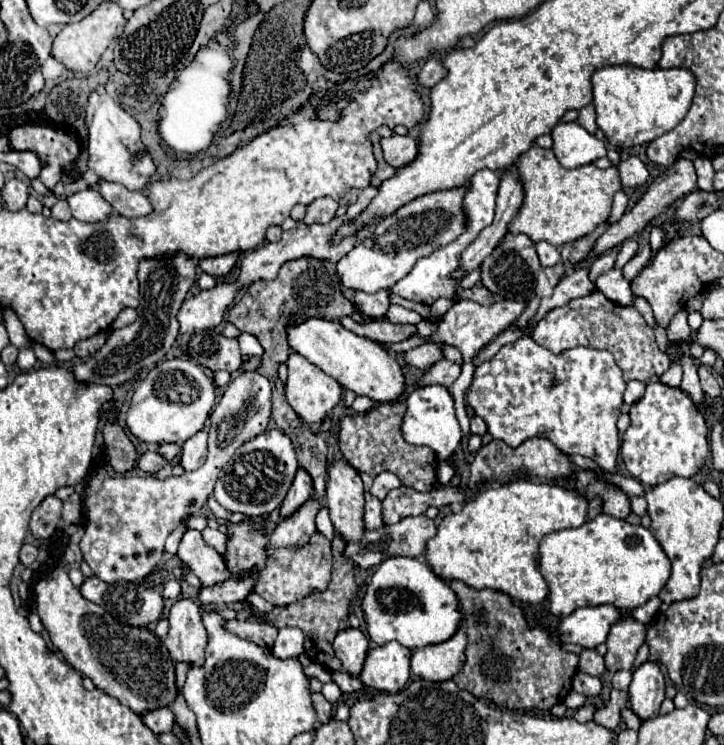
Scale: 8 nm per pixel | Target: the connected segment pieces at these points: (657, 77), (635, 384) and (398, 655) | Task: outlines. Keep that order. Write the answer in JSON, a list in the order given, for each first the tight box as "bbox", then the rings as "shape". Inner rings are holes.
[{"bbox":[592,64,696,148],"shape":[[[616,64],[596,70],[592,74],[592,86],[598,128],[612,146],[630,148],[656,140],[656,136],[672,130],[688,114],[696,90],[696,76],[686,68],[646,70],[630,64]]]},{"bbox":[624,380,646,404],"shape":[[[638,380],[628,382],[626,392],[624,392],[624,402],[626,402],[626,404],[634,404],[636,400],[640,400],[640,396],[644,394],[644,388],[646,388],[644,382],[638,382]]]},{"bbox":[360,642,412,692],"shape":[[[398,642],[374,646],[366,656],[360,680],[382,692],[400,692],[410,678],[410,658],[412,650]]]}]

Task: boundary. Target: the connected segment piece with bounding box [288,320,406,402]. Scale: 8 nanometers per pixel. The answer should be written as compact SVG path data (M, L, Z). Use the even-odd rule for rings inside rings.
M306 320L300 326L288 328L288 342L308 362L336 378L342 388L368 396L374 402L396 402L406 392L406 378L398 360L380 344L342 328L340 322Z

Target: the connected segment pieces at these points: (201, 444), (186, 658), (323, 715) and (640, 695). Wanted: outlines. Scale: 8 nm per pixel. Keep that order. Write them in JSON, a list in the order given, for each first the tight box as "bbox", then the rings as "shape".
[{"bbox":[182,430,208,472],"shape":[[[200,430],[198,434],[194,434],[192,438],[188,438],[182,446],[182,468],[186,472],[192,472],[192,470],[198,470],[204,460],[206,460],[206,452],[208,452],[208,446],[206,446],[206,440],[208,440],[208,434],[204,430]]]},{"bbox":[164,600,208,666],"shape":[[[178,600],[170,608],[170,632],[164,638],[164,646],[174,662],[186,662],[188,666],[204,664],[204,648],[208,634],[200,618],[200,608],[192,600]]]},{"bbox":[310,692,332,724],"shape":[[[310,692],[312,694],[312,704],[314,704],[314,710],[318,714],[318,722],[324,724],[332,718],[332,704],[320,694],[320,692]]]},{"bbox":[628,662,664,722],"shape":[[[646,662],[640,668],[636,668],[628,694],[630,694],[630,708],[642,722],[656,716],[664,700],[664,676],[658,664]]]}]

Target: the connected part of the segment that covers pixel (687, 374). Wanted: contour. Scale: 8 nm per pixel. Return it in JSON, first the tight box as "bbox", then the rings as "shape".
{"bbox":[680,356,706,406],"shape":[[[685,356],[680,362],[682,370],[684,370],[684,378],[682,378],[682,384],[680,384],[680,390],[684,394],[688,394],[692,398],[692,402],[696,406],[700,404],[706,404],[706,396],[704,396],[704,390],[700,386],[700,380],[698,380],[698,372],[696,372],[696,364],[692,364],[692,358],[690,356]]]}

